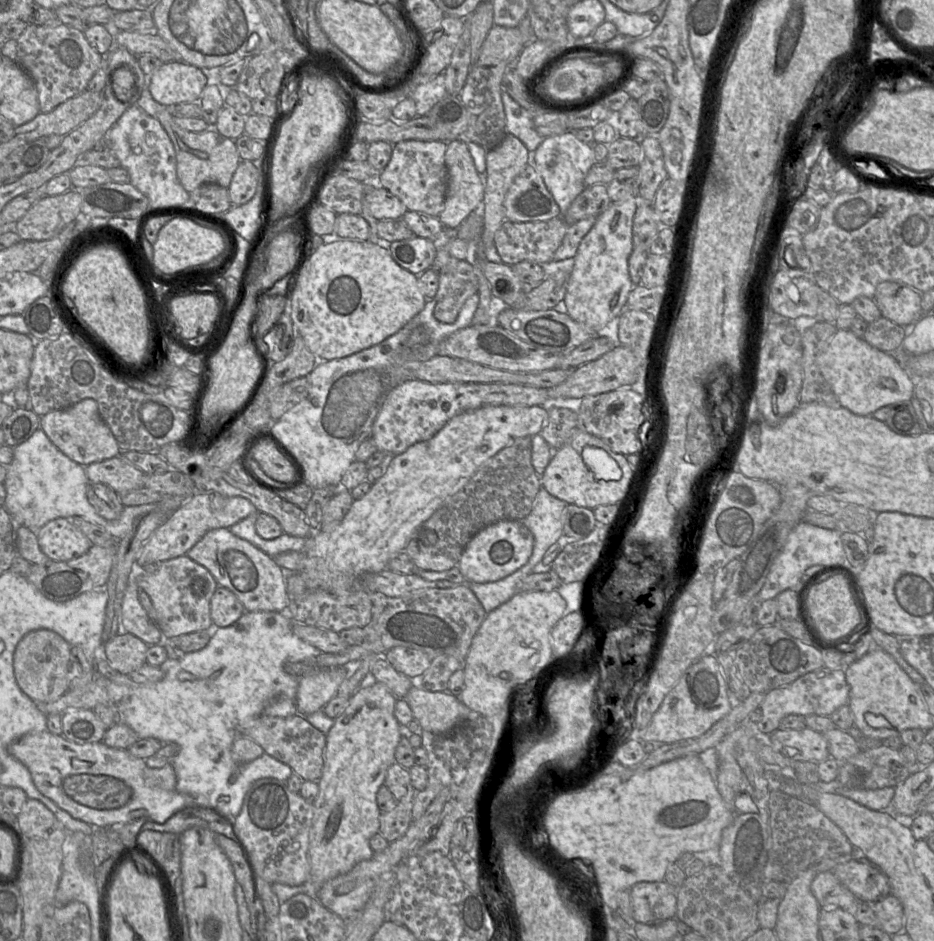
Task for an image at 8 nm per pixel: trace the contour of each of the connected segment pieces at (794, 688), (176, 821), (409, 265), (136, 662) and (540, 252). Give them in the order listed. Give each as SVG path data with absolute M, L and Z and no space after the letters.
M822 667L806 673L794 682L767 692L760 705L762 718L757 723L759 730L766 734L779 729L781 720L791 714L800 716L830 716L839 707L848 704L849 686L843 670L830 670Z
M195 806L186 808L174 814L164 823L157 823L146 819L142 830L150 830L161 833L173 833L180 835L192 827L203 827L214 833L224 835L234 841L239 841L233 830L233 824L216 811Z
M419 236L393 241L388 248L396 263L415 275L431 268L437 253L433 241Z
M132 634L117 635L103 644L109 665L118 673L129 675L146 663L148 645Z
M562 217L539 222L516 222L505 219L494 235L494 246L503 263L512 266L521 261L533 261L540 264L553 260L555 251L560 246L568 225Z

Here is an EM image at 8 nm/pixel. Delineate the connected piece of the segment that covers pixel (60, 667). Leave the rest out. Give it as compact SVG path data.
M38 629L26 634L17 644L14 657L14 676L19 688L37 704L58 700L68 691L68 665L71 645L59 634Z

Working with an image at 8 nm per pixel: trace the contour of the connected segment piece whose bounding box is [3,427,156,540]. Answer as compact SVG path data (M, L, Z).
M40 427L29 439L15 446L13 450L13 460L7 466L4 481L6 500L3 507L9 512L16 525L38 531L53 519L79 516L102 527L119 540L131 530L137 517L155 509L156 503L127 506L116 520L106 520L98 515L87 499L88 479L85 467L62 453Z

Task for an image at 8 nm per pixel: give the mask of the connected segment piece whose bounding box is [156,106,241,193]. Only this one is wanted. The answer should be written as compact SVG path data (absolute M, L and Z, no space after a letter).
M160 108L156 118L173 143L176 155L177 178L184 189L191 193L203 184L218 184L228 188L241 159L235 140L224 137L214 128L202 132L190 132L179 127L168 108Z

